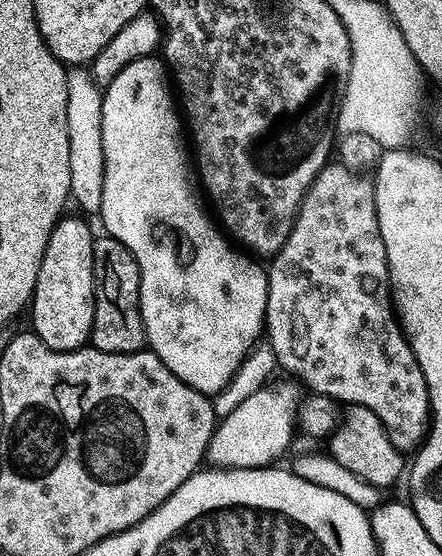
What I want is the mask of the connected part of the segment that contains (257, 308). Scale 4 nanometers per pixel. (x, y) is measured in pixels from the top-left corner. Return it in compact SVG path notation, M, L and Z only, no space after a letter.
M157 56L136 58L134 62L127 64L127 68L120 70L109 81L104 87L103 95L101 140L103 173L101 175L101 209L99 211L99 219L101 218L102 224L105 225L104 233L108 237L122 242L131 252L133 259L137 261L137 276L141 279L139 284L139 304L141 305L141 319L143 320L145 341L148 349L157 354L159 360L163 360L163 364L167 364L170 372L175 376L179 376L179 380L183 380L188 386L195 388L201 394L216 396L225 389L225 386L232 380L233 375L237 373L237 369L241 367L241 363L249 357L251 351L258 345L257 337L262 337L265 325L265 305L267 304L267 292L269 291L269 275L266 267L264 265L260 266L257 262L252 262L252 260L257 260L250 257L248 253L242 252L226 237L222 227L211 217L210 211L207 209L206 203L195 185L195 174L191 169L191 158L190 155L189 158L185 155L187 142L183 137L183 118L179 113L179 106L175 101L174 91L171 89L171 78L167 73L164 61Z

